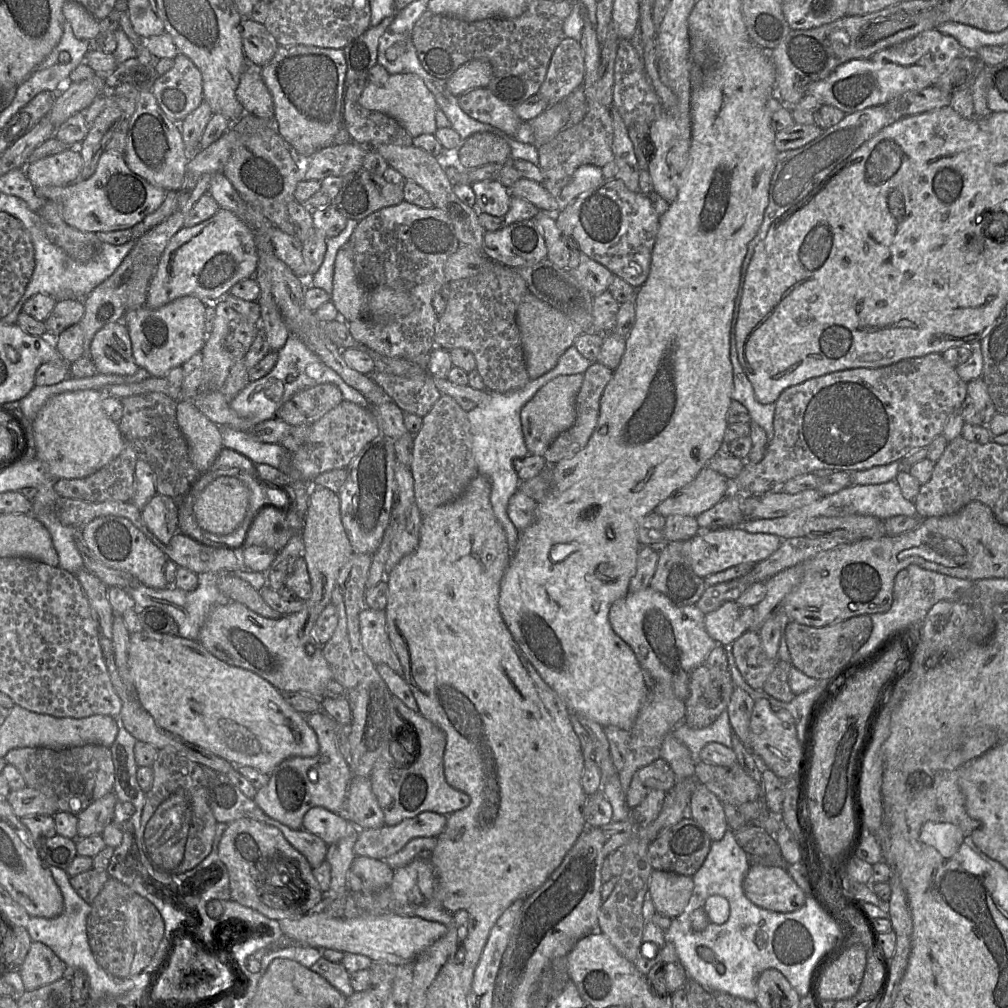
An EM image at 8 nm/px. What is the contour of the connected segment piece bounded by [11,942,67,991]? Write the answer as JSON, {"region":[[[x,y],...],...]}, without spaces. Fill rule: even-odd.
{"region":[[[32,942],[22,965],[11,970],[18,970],[25,990],[33,991],[61,979],[66,973],[66,968],[66,964],[48,946],[41,942]]]}

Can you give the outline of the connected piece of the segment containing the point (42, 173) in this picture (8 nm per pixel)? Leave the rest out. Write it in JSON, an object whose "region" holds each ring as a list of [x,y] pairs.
{"region":[[[66,149],[29,163],[25,173],[35,189],[46,186],[66,186],[78,180],[82,161],[79,151]]]}

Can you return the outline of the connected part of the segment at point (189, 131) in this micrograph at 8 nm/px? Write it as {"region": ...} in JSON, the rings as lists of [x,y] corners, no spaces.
{"region":[[[203,100],[194,111],[178,123],[185,149],[189,155],[201,150],[200,140],[212,114],[209,104]]]}

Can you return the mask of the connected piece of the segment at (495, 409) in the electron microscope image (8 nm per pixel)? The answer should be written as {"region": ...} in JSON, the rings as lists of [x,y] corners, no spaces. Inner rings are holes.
{"region":[[[571,346],[562,354],[553,369],[539,378],[530,379],[524,388],[508,393],[489,392],[486,401],[468,411],[474,459],[479,474],[486,476],[491,482],[490,501],[493,513],[506,534],[511,553],[516,549],[519,531],[509,519],[507,506],[521,482],[517,475],[517,464],[530,453],[523,437],[521,410],[550,380],[563,375],[584,374],[591,364],[574,346]]]}

